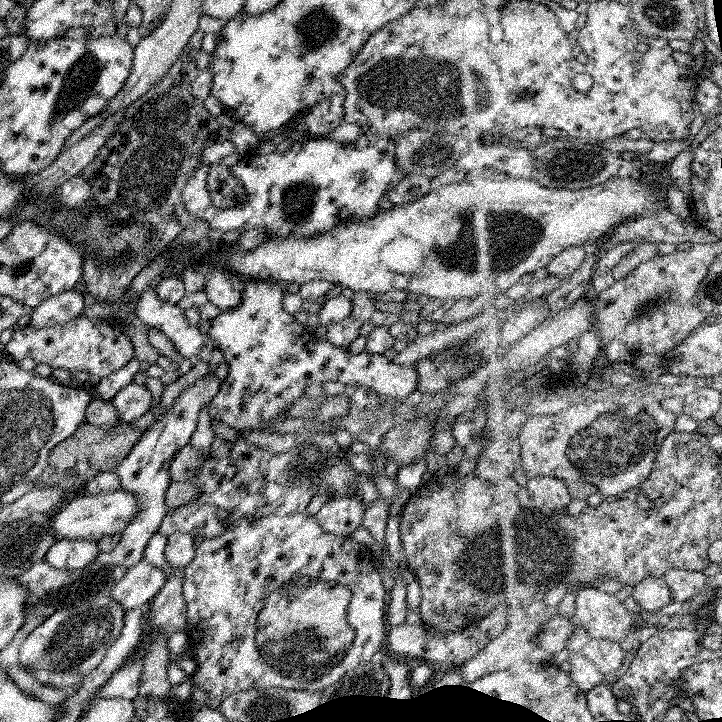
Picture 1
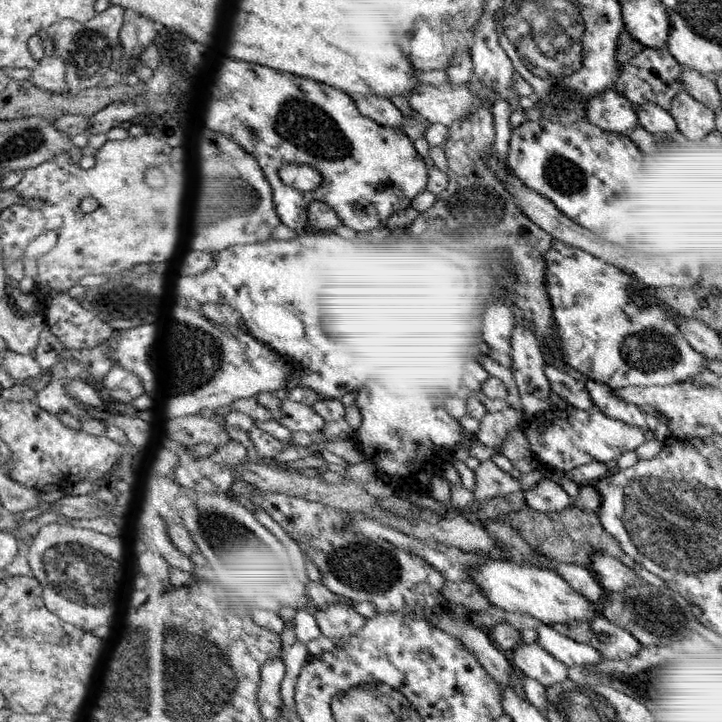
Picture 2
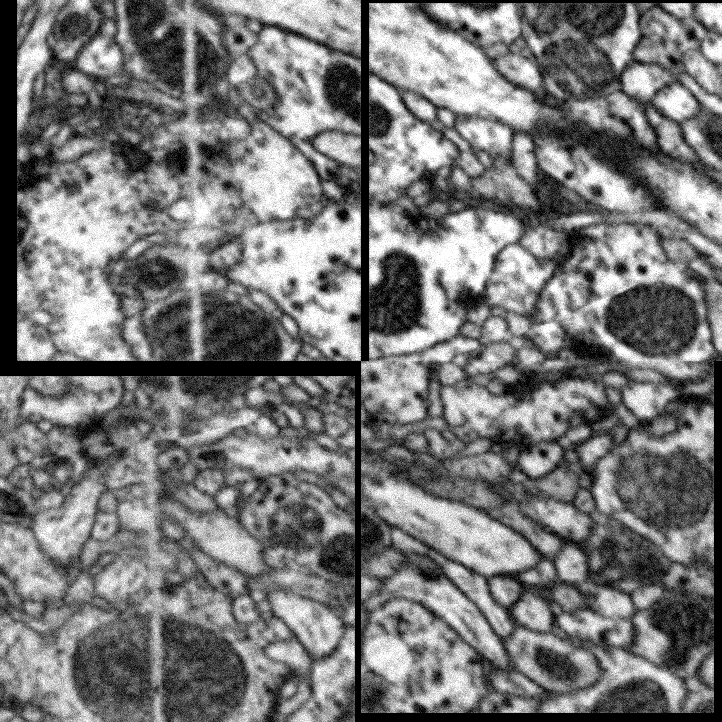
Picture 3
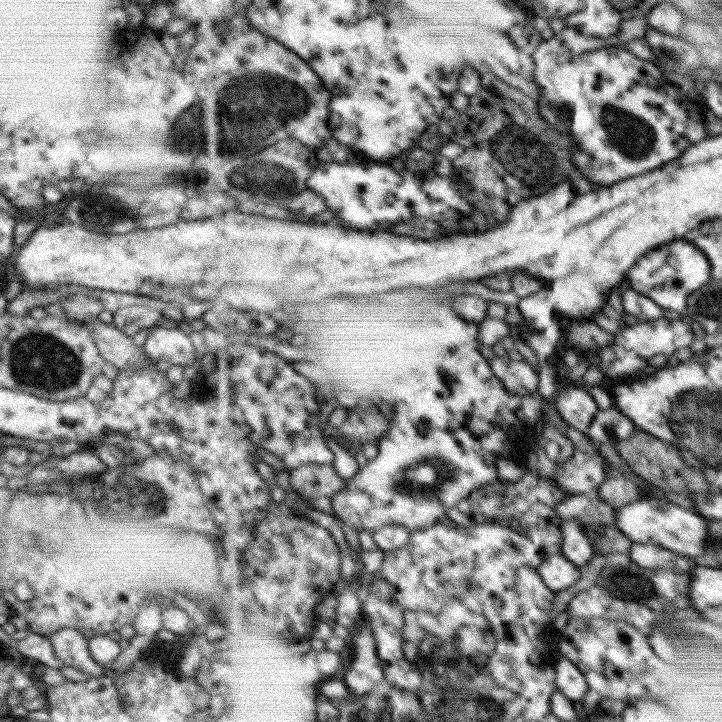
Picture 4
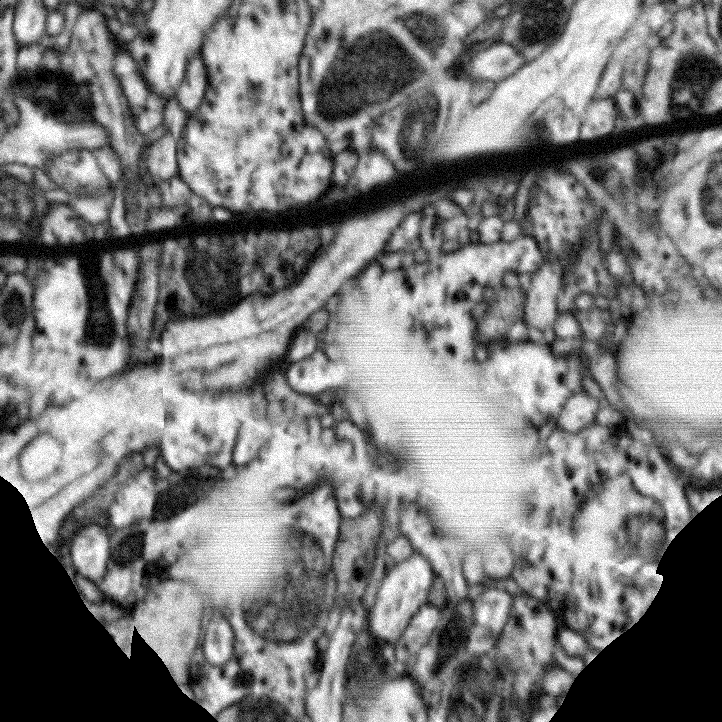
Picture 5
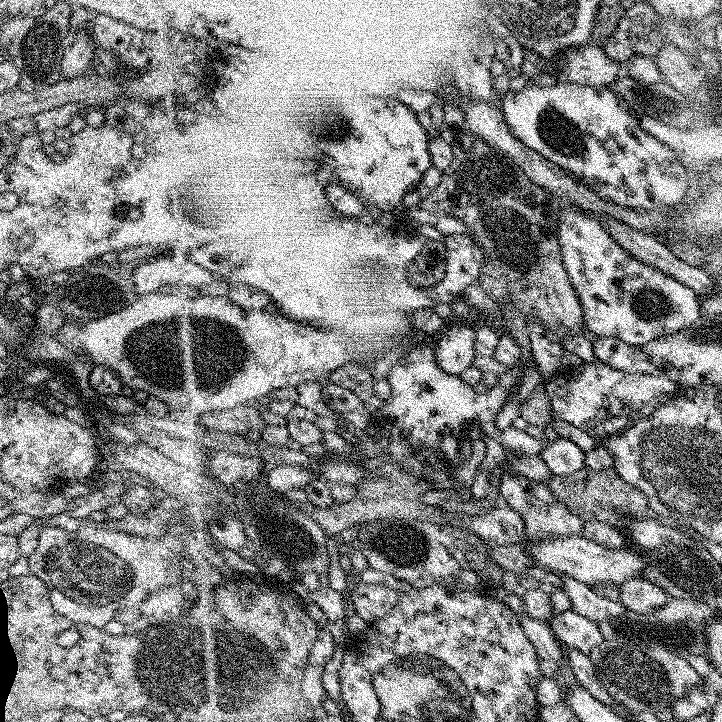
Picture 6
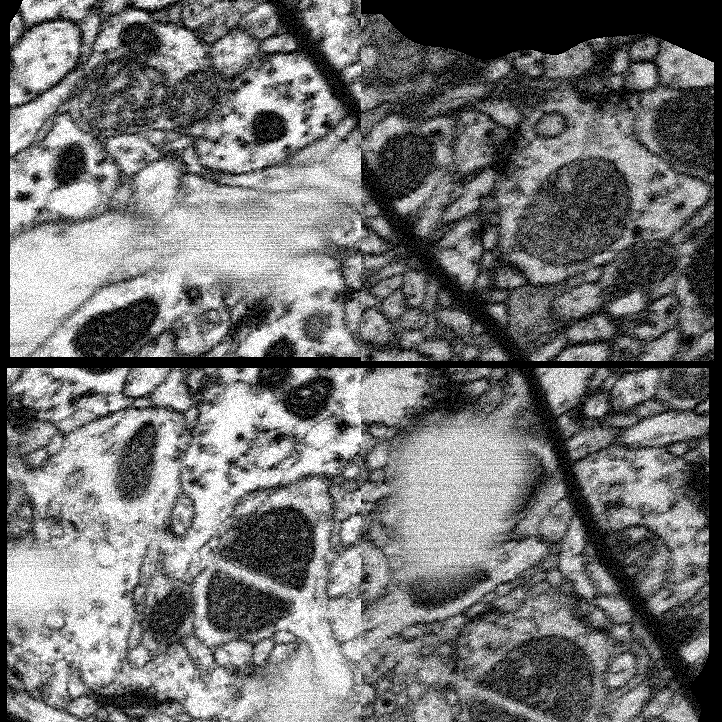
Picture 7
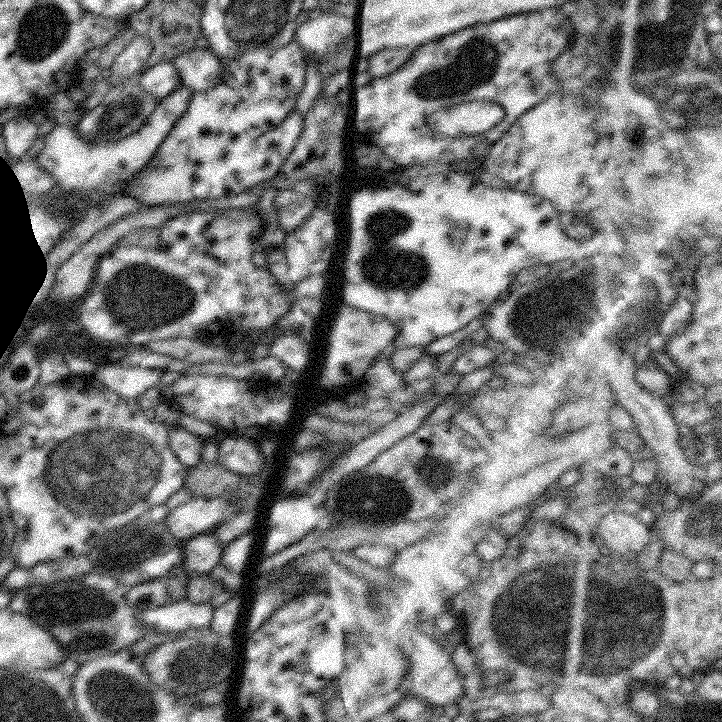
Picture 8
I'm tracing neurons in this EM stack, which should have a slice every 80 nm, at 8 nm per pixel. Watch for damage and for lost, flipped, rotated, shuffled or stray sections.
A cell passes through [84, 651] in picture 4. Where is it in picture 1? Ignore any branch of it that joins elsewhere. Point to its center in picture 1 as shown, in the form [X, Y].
[686, 584]

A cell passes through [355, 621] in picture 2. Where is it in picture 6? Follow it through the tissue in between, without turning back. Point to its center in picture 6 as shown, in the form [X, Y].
[371, 603]

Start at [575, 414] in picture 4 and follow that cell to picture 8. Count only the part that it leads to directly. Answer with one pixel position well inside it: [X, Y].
[239, 456]

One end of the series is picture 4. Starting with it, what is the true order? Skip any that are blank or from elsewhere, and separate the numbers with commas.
4, 5, 1, 6, 2, 7, 8, 3

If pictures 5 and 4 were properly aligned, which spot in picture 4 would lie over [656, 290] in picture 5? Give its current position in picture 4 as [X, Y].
[252, 509]

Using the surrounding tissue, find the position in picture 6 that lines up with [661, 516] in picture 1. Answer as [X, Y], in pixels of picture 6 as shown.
[54, 652]

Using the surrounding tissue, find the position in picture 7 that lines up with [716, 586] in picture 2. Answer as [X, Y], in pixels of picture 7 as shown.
[646, 206]

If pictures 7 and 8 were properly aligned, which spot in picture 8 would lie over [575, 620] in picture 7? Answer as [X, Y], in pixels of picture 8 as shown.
[476, 612]

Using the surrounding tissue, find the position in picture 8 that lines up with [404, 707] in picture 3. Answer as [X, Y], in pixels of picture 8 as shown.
[313, 707]

